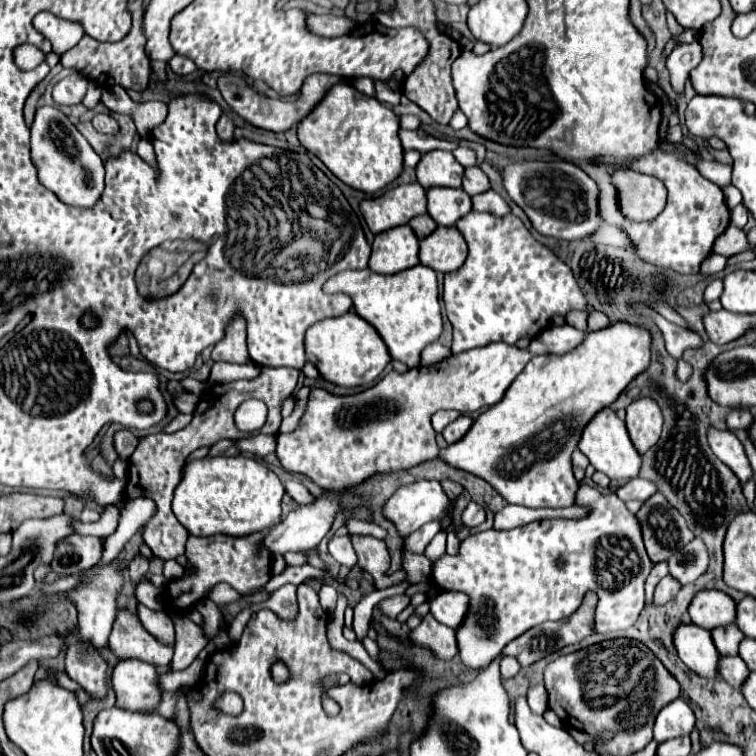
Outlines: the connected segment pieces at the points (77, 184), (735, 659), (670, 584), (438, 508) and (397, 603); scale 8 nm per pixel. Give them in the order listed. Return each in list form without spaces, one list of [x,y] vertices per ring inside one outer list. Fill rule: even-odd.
[[[53,106],[37,108],[31,124],[31,158],[39,170],[41,184],[49,188],[63,204],[89,208],[99,200],[105,186],[103,160],[61,110]]]
[[[719,656],[719,678],[723,678],[733,688],[741,688],[749,670],[739,656]]]
[[[667,574],[655,588],[655,604],[665,604],[671,598],[675,598],[679,588],[681,588],[681,584],[677,580],[673,580],[673,576]]]
[[[421,480],[397,488],[383,504],[383,516],[395,524],[403,539],[431,520],[441,520],[447,527],[451,520],[447,507],[451,500],[445,496],[437,480]]]
[[[401,594],[401,596],[393,596],[393,598],[387,598],[387,600],[379,602],[379,610],[383,614],[395,618],[407,604],[409,604],[409,596],[407,594]]]

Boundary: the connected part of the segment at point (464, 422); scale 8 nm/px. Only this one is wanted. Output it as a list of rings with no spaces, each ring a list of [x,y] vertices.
[[[461,416],[461,418],[457,418],[455,422],[451,422],[451,424],[443,430],[443,436],[445,436],[447,444],[459,442],[459,440],[469,432],[471,424],[473,424],[473,420],[471,420],[469,416]]]

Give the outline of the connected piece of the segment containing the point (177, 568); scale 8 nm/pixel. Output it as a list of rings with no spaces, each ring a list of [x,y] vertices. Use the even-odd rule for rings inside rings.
[[[169,560],[169,562],[163,562],[163,576],[167,580],[173,580],[173,578],[179,578],[183,572],[183,566],[177,564],[175,560]]]

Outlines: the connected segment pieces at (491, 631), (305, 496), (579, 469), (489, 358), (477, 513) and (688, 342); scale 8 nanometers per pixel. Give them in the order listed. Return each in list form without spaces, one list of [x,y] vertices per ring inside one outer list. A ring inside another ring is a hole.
[[[581,484],[577,492],[577,504],[591,506],[591,514],[583,520],[537,520],[511,530],[485,530],[473,534],[461,542],[457,556],[441,556],[433,564],[433,582],[441,590],[465,592],[471,598],[469,614],[461,628],[457,630],[459,656],[469,668],[485,668],[495,656],[499,656],[507,642],[521,636],[529,628],[547,620],[565,620],[577,612],[587,592],[599,594],[599,632],[615,632],[631,628],[643,606],[645,606],[645,576],[649,576],[653,562],[649,560],[641,526],[635,514],[631,514],[623,500],[615,492],[601,494],[591,486]],[[565,558],[565,568],[557,566],[557,560]],[[615,572],[615,592],[609,592],[603,584],[607,582],[605,574]]]
[[[293,480],[285,482],[285,490],[287,490],[287,494],[289,494],[297,504],[309,504],[309,502],[313,502],[313,496],[309,494],[309,490],[307,490],[303,484],[299,484],[299,482],[293,482]]]
[[[579,450],[573,452],[573,472],[575,472],[575,478],[581,482],[583,476],[585,476],[585,468],[589,466],[589,460],[585,454],[581,454]]]
[[[568,324],[549,326],[545,332],[539,332],[527,348],[509,346],[505,342],[493,342],[483,348],[473,348],[469,352],[451,354],[443,362],[435,366],[417,366],[405,374],[391,370],[383,380],[375,386],[353,394],[353,396],[333,396],[321,388],[311,390],[309,406],[305,416],[301,418],[299,428],[293,434],[277,436],[277,456],[281,466],[289,472],[305,474],[321,488],[351,488],[375,474],[391,474],[397,470],[409,470],[421,462],[435,460],[439,456],[439,446],[435,442],[435,430],[431,426],[431,416],[439,410],[457,410],[461,414],[475,412],[483,406],[495,406],[511,382],[523,372],[525,364],[537,354],[563,354],[577,348],[585,338],[585,332],[577,330]]]
[[[469,502],[469,506],[467,506],[467,508],[463,510],[463,514],[461,514],[461,520],[463,520],[463,524],[469,526],[469,528],[479,526],[479,524],[485,520],[485,510],[483,510],[483,506],[479,506],[479,504],[475,504],[475,502]]]
[[[653,316],[653,320],[661,328],[661,332],[665,336],[665,342],[667,342],[667,352],[673,358],[679,360],[685,348],[701,348],[703,346],[703,340],[693,330],[687,330],[687,328],[683,330],[681,326],[665,320],[663,316]]]

